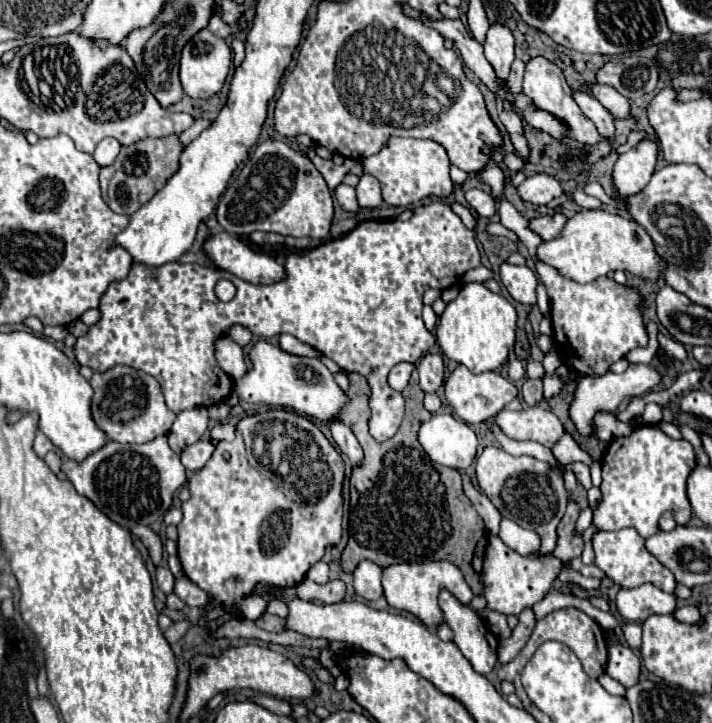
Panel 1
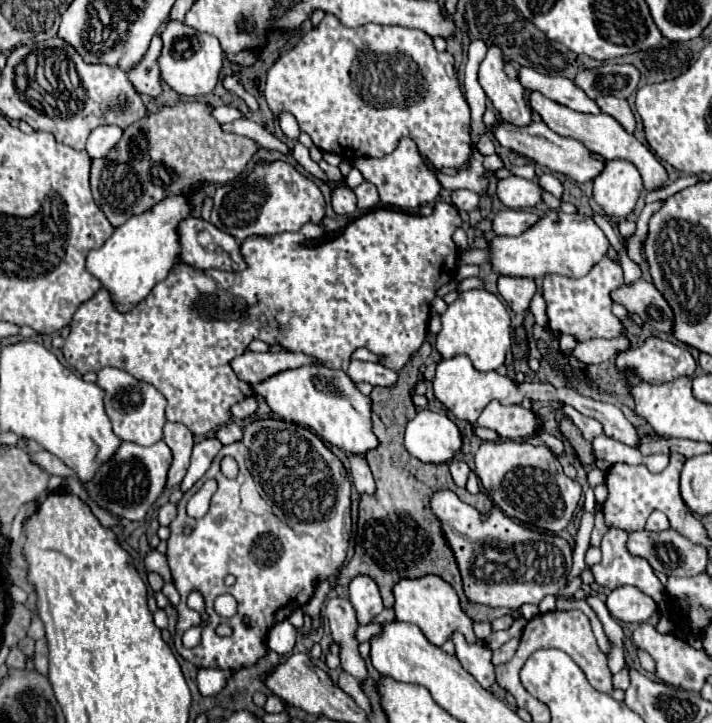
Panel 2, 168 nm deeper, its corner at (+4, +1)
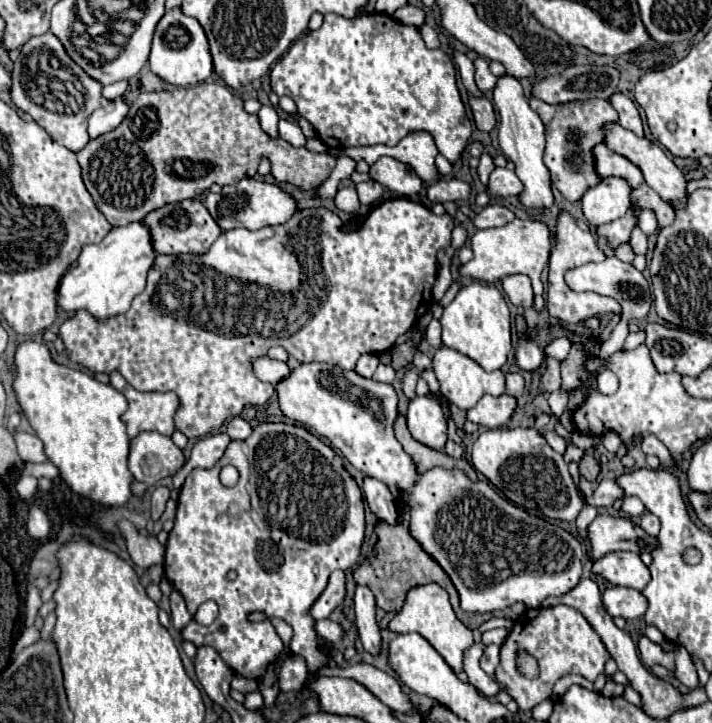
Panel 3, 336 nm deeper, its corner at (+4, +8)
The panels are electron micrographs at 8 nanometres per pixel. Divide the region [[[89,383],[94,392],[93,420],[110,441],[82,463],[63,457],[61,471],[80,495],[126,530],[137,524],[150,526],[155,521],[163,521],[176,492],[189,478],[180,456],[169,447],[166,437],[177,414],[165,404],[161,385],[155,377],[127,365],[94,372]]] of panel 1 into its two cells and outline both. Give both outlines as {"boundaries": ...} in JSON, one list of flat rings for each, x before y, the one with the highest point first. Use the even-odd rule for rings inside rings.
{"boundaries":[[[115,365,104,372,94,372,89,383,94,395,92,396,91,412,93,420,97,423,99,429,107,434,107,438,112,441,118,441,123,444,142,444,153,441,157,437,168,434,177,414,173,413,167,404,165,404,161,385,155,377,147,375,144,371,127,367,127,365]],[[166,435,142,444,110,440,82,463,62,458,61,471,83,497,87,497,111,521,129,530,134,525,150,526,163,521,173,498,189,478,180,456,172,451]]]}

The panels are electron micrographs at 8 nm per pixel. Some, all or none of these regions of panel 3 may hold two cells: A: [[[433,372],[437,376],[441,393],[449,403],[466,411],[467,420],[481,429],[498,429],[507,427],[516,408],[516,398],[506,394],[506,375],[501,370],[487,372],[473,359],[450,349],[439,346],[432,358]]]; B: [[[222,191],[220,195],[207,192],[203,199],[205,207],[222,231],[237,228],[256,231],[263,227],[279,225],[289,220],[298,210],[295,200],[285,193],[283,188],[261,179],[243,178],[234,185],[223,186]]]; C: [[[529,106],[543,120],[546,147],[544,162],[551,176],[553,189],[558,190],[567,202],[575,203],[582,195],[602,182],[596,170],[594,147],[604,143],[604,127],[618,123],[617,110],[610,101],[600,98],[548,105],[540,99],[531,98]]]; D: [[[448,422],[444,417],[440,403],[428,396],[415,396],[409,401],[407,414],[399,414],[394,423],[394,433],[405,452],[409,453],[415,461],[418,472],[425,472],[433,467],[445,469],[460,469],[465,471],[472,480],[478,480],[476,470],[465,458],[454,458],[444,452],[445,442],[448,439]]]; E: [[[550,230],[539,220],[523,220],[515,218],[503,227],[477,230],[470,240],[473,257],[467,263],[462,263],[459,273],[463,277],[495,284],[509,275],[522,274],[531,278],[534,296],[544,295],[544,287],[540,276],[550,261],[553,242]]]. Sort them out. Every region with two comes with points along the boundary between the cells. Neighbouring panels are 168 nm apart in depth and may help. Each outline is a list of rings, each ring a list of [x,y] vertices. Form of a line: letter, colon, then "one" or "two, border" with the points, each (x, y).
A: two, border (505, 394), (492, 395), (486, 393), (466, 411)
B: one
C: one
D: two, border (404, 416), (407, 429), (412, 436), (436, 450), (443, 450)
E: one

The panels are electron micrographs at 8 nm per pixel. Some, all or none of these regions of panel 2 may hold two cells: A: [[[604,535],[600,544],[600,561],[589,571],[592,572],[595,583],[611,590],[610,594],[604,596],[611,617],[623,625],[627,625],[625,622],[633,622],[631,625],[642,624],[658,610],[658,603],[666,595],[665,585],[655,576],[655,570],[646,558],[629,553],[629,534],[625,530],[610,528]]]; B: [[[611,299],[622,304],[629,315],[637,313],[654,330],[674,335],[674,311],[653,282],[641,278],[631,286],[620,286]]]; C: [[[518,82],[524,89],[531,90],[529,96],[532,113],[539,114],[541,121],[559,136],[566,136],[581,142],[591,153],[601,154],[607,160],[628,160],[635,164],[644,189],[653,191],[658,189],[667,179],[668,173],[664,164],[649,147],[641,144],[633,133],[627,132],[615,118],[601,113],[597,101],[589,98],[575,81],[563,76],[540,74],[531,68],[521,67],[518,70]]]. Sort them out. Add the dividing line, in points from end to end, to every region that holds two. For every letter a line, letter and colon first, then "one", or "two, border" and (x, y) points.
A: two, border (611, 590), (619, 585), (634, 585), (648, 594), (657, 603)
B: one
C: two, border (531, 90), (536, 89), (553, 101), (576, 111), (600, 113)

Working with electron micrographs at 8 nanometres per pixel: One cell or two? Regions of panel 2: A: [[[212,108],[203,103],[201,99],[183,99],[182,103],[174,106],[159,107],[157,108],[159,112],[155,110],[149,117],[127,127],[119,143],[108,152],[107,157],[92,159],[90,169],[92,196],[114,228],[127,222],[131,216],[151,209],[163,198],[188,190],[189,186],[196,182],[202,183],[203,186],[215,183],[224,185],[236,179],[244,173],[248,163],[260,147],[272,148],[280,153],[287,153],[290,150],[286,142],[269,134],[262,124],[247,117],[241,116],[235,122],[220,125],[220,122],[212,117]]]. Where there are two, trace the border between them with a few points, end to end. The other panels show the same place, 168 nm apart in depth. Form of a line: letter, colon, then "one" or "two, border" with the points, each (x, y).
A: two, border (220, 125), (222, 130), (249, 137), (260, 146)

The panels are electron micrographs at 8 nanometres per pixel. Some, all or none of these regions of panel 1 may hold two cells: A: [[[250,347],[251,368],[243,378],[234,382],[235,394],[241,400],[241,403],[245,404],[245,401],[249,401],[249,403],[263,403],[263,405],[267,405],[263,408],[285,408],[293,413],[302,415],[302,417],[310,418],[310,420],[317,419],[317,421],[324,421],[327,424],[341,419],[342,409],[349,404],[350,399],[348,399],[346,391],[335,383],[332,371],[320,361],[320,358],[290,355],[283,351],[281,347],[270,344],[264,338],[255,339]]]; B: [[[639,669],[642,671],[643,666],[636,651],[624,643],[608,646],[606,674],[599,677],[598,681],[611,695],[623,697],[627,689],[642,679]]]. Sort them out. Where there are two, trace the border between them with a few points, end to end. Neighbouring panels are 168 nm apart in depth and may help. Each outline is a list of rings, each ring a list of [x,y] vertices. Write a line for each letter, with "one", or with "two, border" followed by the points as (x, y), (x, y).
A: one
B: two, border (605, 674), (614, 678), (625, 690)

